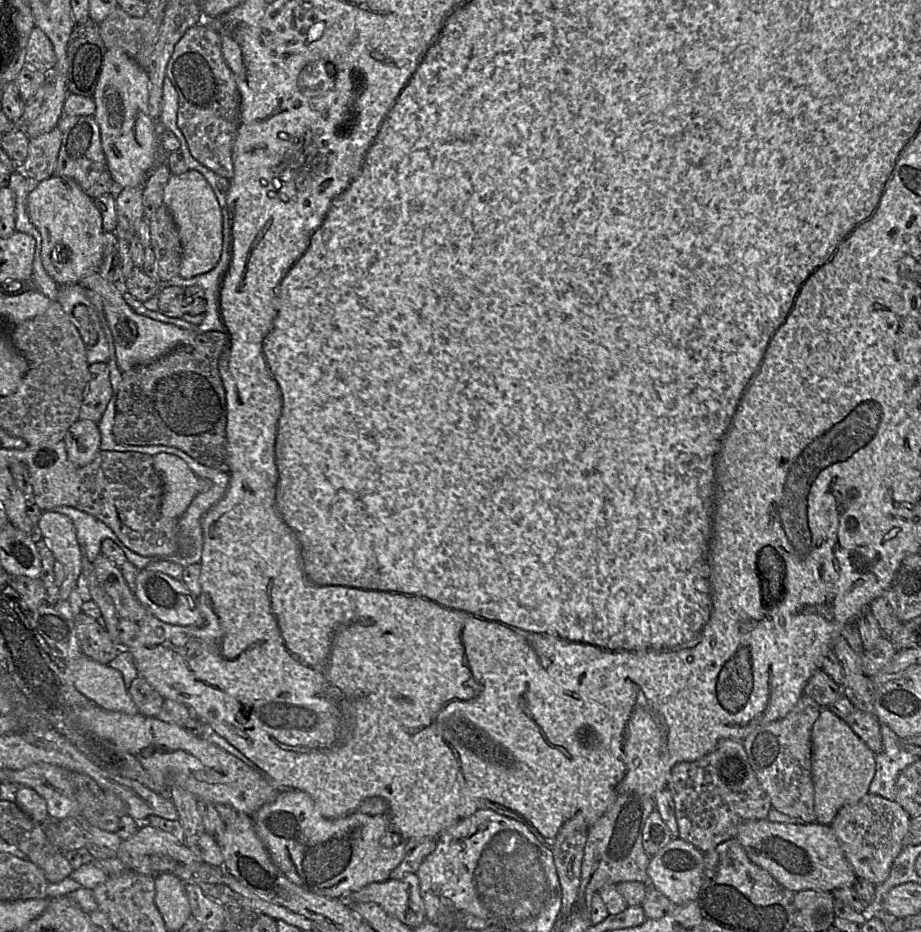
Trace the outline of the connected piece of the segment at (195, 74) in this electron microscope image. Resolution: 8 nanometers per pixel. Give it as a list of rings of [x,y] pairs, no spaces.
[[[205,25],[187,29],[174,47],[167,64],[166,78],[178,93],[177,126],[187,141],[191,155],[209,170],[231,181],[234,176],[232,149],[241,122],[241,96],[234,75],[223,57],[219,32]]]

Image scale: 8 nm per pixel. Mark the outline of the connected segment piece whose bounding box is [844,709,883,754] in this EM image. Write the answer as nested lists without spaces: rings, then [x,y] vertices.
[[[854,709],[844,721],[874,754],[882,751],[881,723],[874,713]]]

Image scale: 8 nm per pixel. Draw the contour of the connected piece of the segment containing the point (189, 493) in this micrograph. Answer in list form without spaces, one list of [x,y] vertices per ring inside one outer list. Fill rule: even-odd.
[[[157,454],[153,466],[163,482],[160,513],[164,518],[179,521],[193,500],[212,487],[210,480],[198,477],[178,456]]]

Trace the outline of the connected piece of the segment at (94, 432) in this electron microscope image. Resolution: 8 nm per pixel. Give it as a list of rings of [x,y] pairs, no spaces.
[[[78,419],[69,427],[63,441],[69,461],[77,467],[88,465],[101,451],[101,434],[93,421]]]

